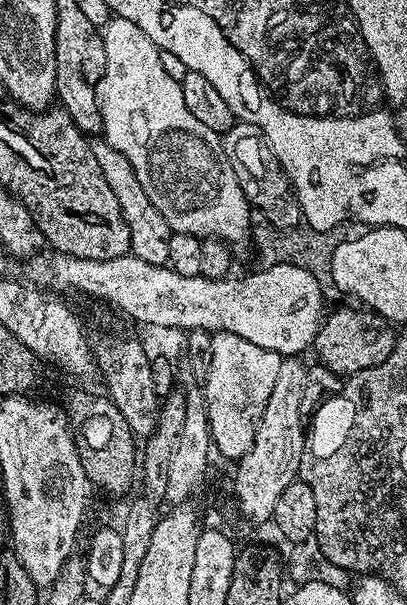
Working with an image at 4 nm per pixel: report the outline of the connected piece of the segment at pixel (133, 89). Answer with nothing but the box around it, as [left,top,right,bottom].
[97,18,251,245]

